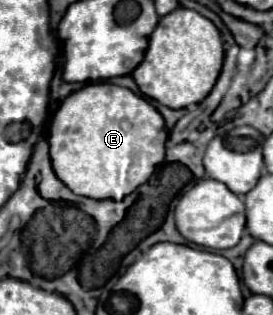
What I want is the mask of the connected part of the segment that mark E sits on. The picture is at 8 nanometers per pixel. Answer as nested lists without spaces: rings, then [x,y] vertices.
[[[88,83],[70,93],[50,123],[50,159],[56,177],[76,195],[122,201],[164,161],[168,129],[164,117],[126,87]]]

